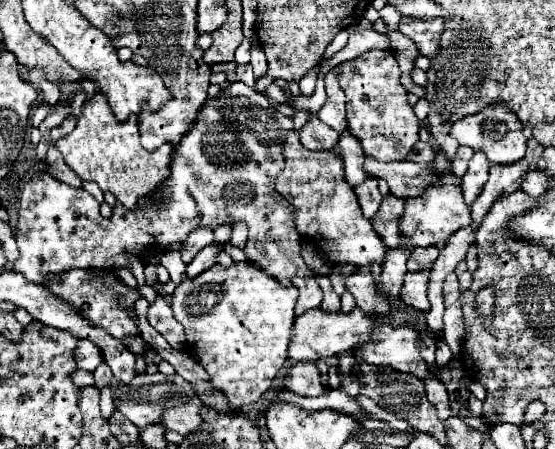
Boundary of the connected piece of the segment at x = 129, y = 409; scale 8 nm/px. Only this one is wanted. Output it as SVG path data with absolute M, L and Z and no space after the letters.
M155 373L155 375L135 375L135 379L129 385L121 385L115 393L117 399L117 409L139 429L159 423L161 419L161 411L165 411L167 407L177 407L179 403L187 403L189 399L193 399L195 393L195 385L173 375L163 375L163 373Z

